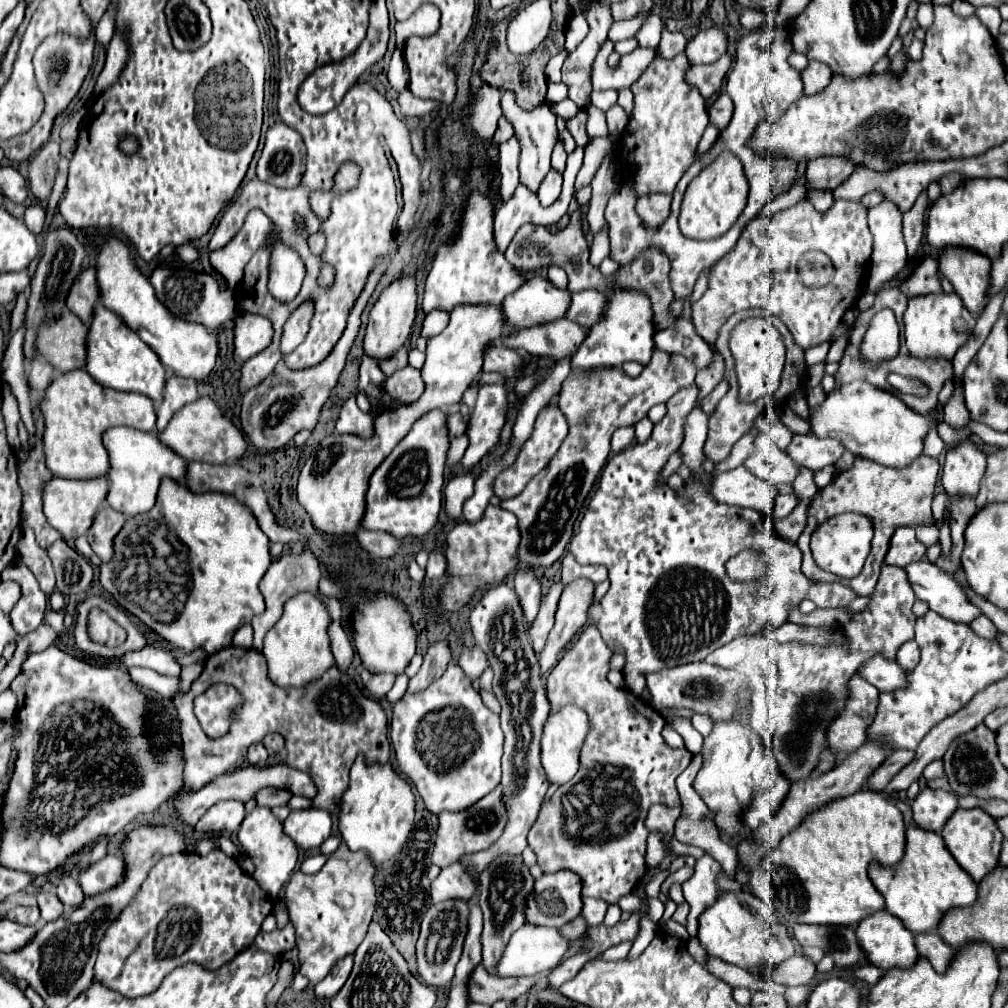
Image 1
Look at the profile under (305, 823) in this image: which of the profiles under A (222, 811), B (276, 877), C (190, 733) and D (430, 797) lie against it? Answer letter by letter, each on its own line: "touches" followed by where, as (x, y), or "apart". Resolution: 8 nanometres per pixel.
A: apart
B: touches (290, 838)
C: touches (323, 809)
D: apart

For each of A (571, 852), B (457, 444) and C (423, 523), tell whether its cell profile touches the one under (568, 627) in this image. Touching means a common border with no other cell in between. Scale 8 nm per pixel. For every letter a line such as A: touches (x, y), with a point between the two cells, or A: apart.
A: touches (559, 657)
B: apart
C: apart

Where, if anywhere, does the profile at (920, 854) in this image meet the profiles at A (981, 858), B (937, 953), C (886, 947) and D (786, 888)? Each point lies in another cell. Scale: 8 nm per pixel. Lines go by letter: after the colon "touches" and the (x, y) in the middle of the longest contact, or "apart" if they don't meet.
A: touches (956, 860)
B: touches (925, 933)
C: touches (901, 921)
D: touches (886, 866)

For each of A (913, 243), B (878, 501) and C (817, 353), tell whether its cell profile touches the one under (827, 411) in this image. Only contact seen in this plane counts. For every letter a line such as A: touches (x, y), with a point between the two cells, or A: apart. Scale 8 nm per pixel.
A: apart
B: touches (886, 465)
C: apart

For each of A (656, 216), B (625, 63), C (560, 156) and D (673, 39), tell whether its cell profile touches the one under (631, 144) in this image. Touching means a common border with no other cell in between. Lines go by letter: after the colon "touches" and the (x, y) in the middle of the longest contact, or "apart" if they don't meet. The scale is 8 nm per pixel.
A: touches (655, 192)
B: touches (644, 70)
C: apart
D: touches (671, 57)

